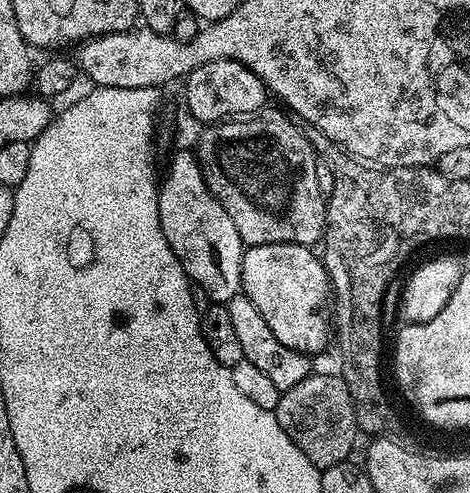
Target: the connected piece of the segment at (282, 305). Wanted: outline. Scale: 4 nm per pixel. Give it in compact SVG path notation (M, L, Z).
M255 244L245 249L246 253L240 256L242 266L242 292L253 304L256 310L260 310L260 314L268 322L268 326L272 330L274 337L281 342L287 344L290 348L297 349L298 352L307 354L315 354L314 352L322 352L330 344L330 316L326 312L318 312L326 304L326 299L330 296L330 280L326 277L326 268L318 261L318 256L314 253L313 247L305 244Z

